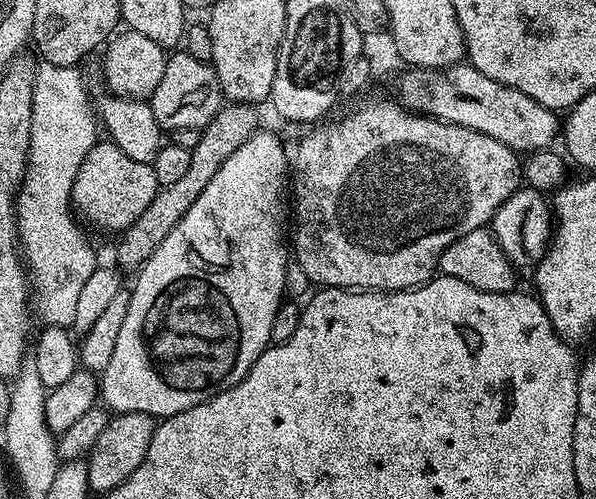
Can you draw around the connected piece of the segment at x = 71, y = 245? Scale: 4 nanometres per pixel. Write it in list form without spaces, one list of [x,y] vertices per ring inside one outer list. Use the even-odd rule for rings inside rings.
[[[47,62],[38,66],[35,97],[31,105],[29,163],[25,167],[25,180],[21,182],[21,189],[17,192],[17,238],[19,250],[31,276],[36,314],[37,311],[41,314],[42,324],[68,328],[72,328],[75,321],[79,292],[87,282],[87,277],[91,277],[91,273],[99,266],[96,253],[77,229],[78,220],[71,206],[79,165],[83,165],[83,157],[87,157],[87,153],[91,153],[91,149],[99,141],[99,119],[95,114],[95,107],[89,104],[89,91],[79,72],[77,67],[51,65]]]

